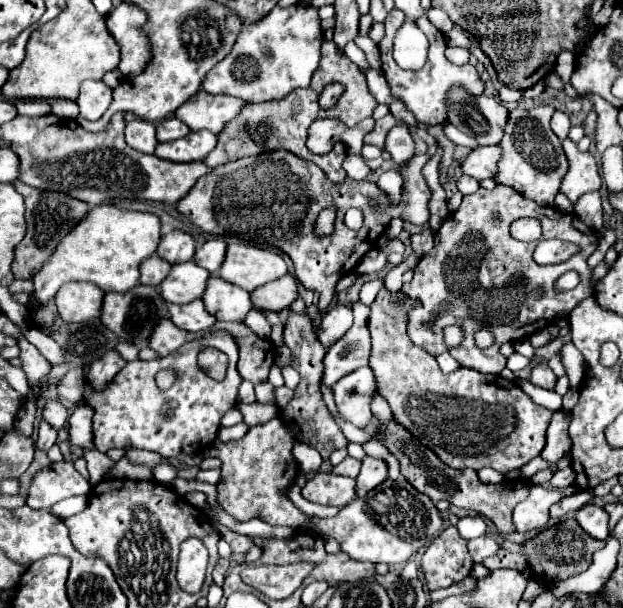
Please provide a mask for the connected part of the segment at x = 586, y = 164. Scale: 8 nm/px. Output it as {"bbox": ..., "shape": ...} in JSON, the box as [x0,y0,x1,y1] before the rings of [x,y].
{"bbox":[560,138,602,202],"shape":[[[564,138],[562,146],[568,156],[570,170],[562,180],[560,192],[566,194],[572,202],[576,202],[582,194],[600,190],[602,178],[598,174],[598,164],[596,164],[596,158],[592,156],[592,152],[580,152],[578,144],[572,142],[570,138]]]}

